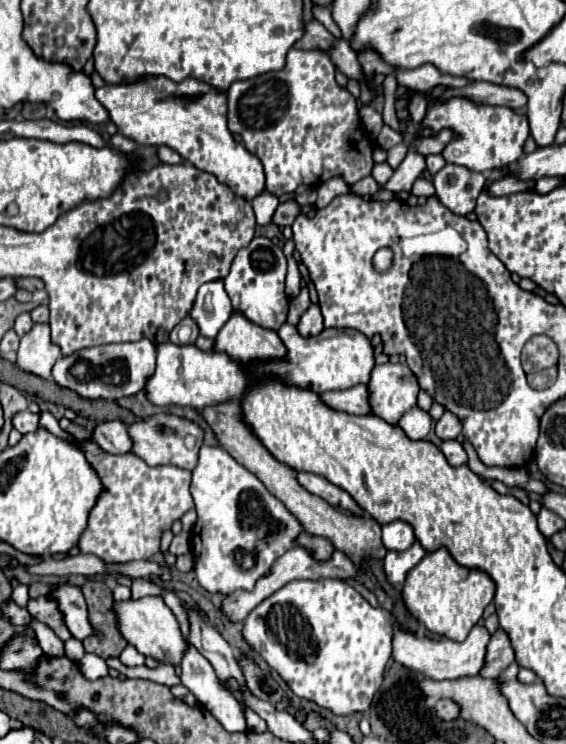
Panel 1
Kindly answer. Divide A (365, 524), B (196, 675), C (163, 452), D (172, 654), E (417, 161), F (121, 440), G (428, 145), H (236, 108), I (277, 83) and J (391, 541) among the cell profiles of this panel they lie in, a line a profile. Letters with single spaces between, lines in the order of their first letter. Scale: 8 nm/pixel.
A
B
C
D
E
F
G
H I
J

